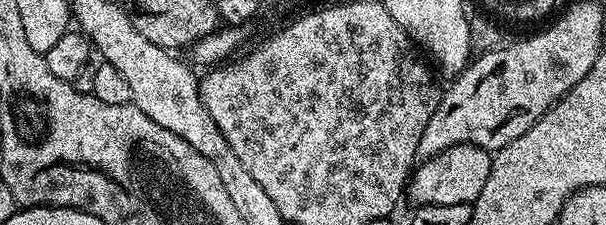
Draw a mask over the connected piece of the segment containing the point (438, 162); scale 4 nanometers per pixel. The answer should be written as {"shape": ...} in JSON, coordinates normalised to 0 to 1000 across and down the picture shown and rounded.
{"shape":[[[756,636],[711,707],[696,711],[680,756],[668,836],[670,880],[680,884],[685,920],[701,911],[761,911],[782,907],[794,858],[800,804],[807,791],[812,676],[799,653],[782,653],[779,636]]]}

